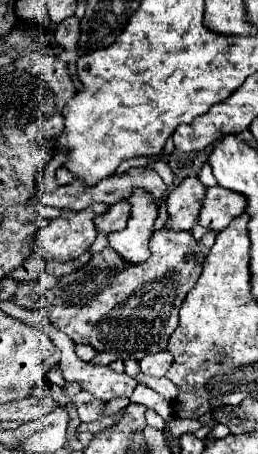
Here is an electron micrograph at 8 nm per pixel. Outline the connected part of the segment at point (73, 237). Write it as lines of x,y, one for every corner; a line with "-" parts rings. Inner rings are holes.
104,203
100,205
90,205
88,209
82,211
66,211
62,209
62,215
56,219
50,219
50,223
42,229
36,231
36,253
48,261
48,259
58,259
58,261
70,261
82,255
92,241
96,239
96,227
94,227
94,217
100,213
106,213
110,207

